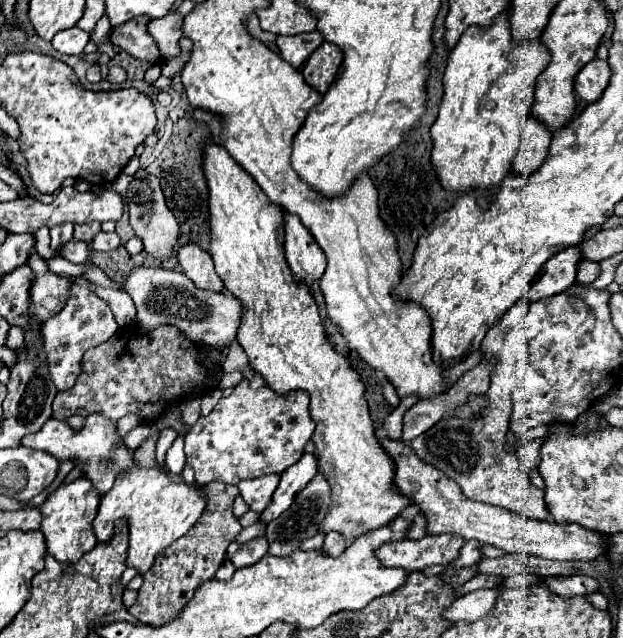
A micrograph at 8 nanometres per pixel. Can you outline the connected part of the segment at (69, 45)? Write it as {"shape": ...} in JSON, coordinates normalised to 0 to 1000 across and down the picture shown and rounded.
{"shape":[[[116,42],[116,45],[106,45],[103,52],[90,52],[90,58],[83,61],[83,74],[103,86],[128,86],[141,61],[144,61],[141,52],[135,52],[125,42]]]}

